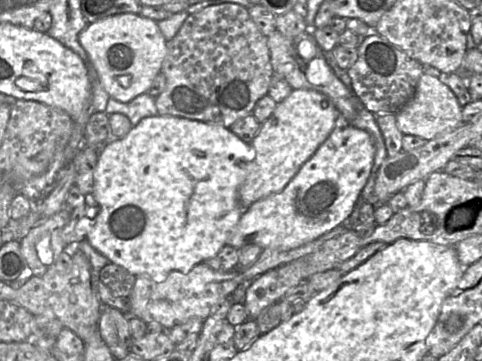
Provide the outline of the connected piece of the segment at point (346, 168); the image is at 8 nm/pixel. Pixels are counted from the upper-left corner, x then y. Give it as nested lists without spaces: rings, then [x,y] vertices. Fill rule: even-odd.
[[[352,125],[335,127],[281,191],[256,201],[243,212],[227,245],[238,250],[250,243],[262,249],[290,250],[345,224],[369,178],[375,152],[372,137],[365,130]]]

